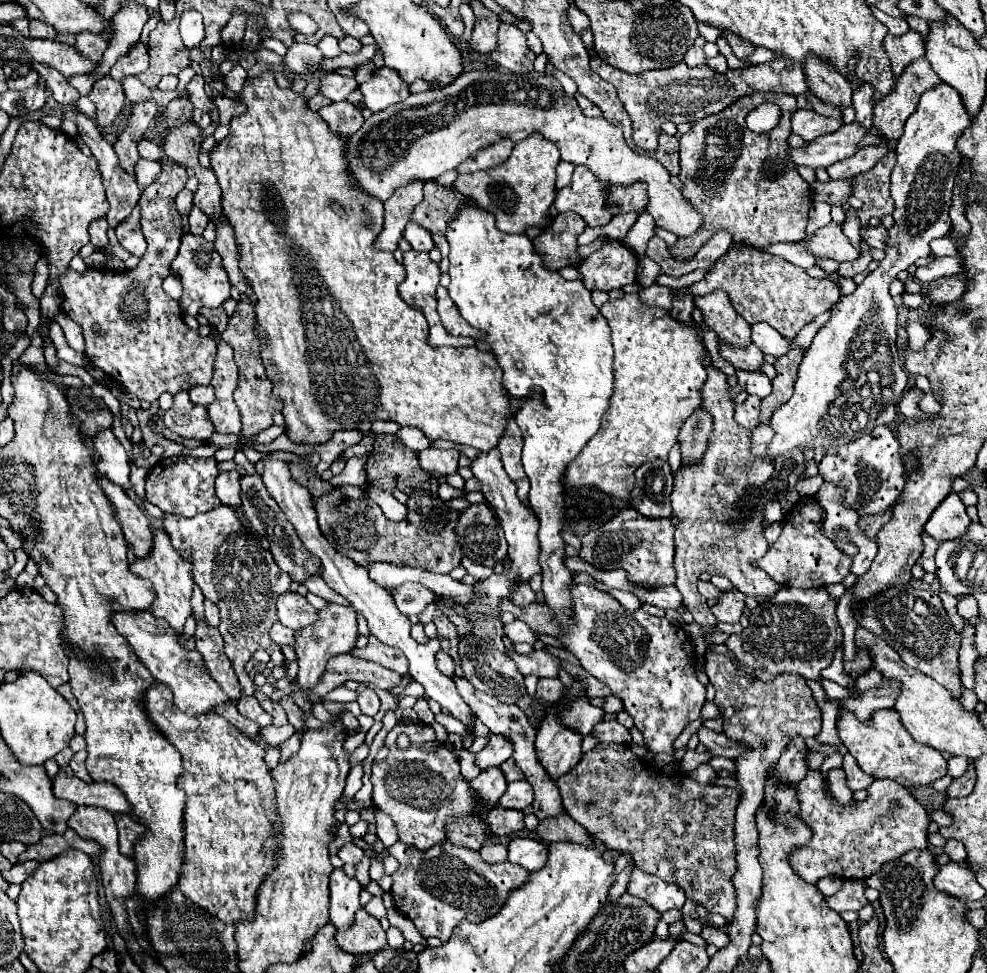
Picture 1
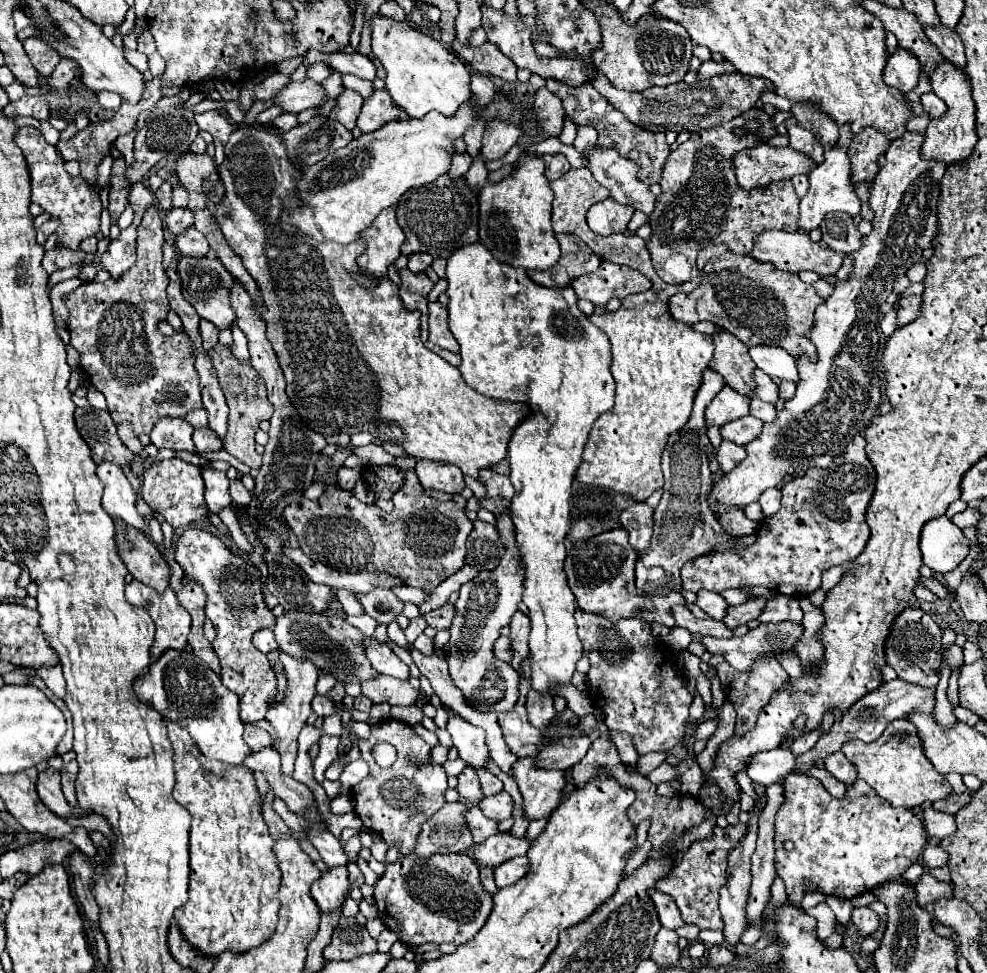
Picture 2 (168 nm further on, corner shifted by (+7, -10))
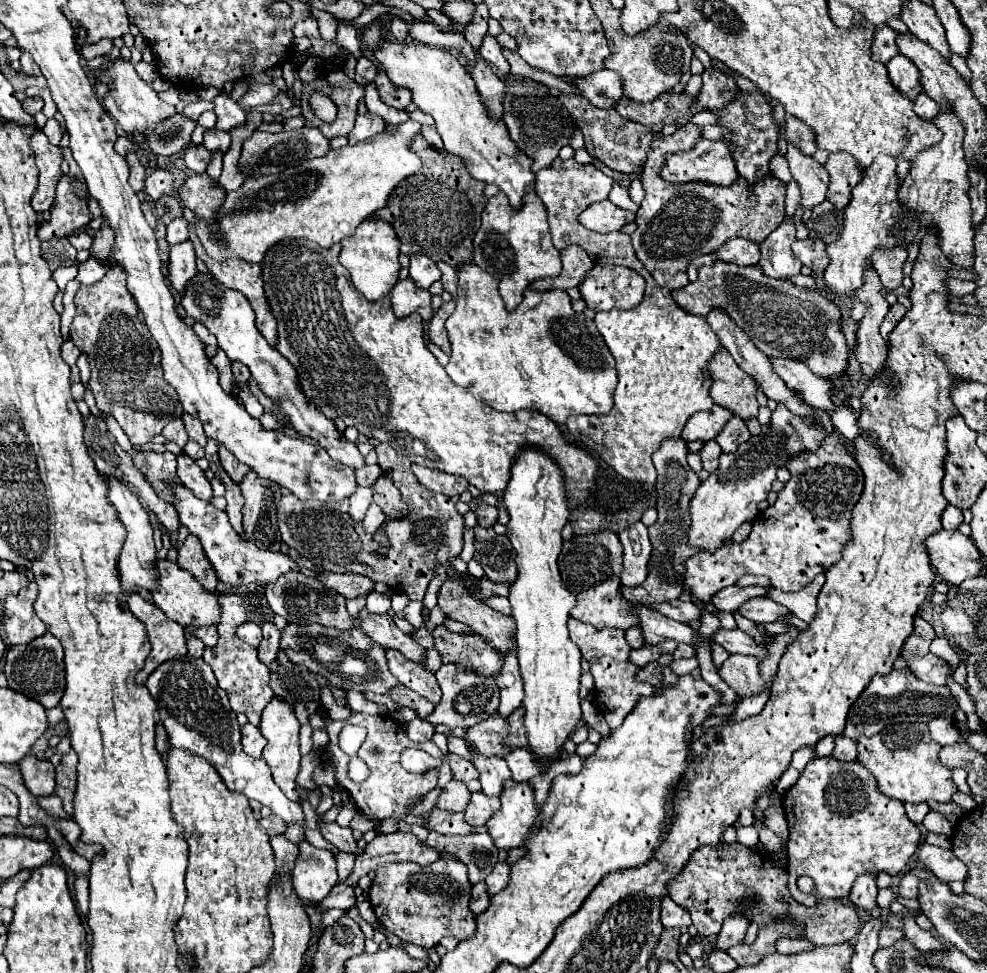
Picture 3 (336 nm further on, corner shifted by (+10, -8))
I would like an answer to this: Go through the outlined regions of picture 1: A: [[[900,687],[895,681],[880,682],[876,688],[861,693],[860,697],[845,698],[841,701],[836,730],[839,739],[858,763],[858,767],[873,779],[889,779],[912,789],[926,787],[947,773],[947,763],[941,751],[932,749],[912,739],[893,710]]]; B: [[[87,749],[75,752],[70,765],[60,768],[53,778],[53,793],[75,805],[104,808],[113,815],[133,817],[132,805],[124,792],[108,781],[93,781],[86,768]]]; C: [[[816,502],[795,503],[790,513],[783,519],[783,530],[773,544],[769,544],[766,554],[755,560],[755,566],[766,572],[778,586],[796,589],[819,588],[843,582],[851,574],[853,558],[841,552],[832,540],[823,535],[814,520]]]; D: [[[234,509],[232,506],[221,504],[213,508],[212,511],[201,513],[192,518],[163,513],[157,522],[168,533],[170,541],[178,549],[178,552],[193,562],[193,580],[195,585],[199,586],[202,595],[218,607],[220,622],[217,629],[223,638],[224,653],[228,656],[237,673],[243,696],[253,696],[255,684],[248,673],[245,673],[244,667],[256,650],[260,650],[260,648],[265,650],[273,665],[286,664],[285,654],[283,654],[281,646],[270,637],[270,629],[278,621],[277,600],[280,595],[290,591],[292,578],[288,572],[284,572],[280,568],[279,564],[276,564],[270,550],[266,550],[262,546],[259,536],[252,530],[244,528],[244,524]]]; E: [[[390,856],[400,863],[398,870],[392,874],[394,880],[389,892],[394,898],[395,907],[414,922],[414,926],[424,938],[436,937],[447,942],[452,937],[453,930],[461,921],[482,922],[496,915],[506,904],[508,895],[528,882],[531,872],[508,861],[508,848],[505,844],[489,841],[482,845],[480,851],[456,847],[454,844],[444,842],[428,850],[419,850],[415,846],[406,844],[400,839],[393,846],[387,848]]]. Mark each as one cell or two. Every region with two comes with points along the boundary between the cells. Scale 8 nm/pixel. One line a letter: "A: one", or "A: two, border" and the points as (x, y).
A: two, border (841, 709), (849, 709), (863, 721), (869, 719), (876, 709), (892, 709)
B: two, border (69, 766), (82, 779), (92, 781)
C: one
D: one
E: two, border (478, 851), (477, 853), (487, 862), (507, 861)

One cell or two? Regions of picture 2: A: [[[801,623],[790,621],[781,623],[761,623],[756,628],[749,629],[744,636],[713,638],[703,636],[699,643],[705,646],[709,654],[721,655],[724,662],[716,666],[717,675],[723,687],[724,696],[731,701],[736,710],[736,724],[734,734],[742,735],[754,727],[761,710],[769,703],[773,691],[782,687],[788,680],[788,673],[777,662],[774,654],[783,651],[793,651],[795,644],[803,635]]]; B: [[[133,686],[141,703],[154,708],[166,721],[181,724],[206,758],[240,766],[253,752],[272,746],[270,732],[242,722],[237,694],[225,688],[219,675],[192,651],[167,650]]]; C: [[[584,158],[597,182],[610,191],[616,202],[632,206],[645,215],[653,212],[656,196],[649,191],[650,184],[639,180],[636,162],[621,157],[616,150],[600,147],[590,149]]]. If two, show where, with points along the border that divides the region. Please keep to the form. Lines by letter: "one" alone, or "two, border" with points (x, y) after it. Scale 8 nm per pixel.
A: two, border (773, 655), (759, 655), (745, 671), (738, 671), (725, 661)
B: two, border (245, 724), (243, 726), (242, 738), (253, 751)
C: one

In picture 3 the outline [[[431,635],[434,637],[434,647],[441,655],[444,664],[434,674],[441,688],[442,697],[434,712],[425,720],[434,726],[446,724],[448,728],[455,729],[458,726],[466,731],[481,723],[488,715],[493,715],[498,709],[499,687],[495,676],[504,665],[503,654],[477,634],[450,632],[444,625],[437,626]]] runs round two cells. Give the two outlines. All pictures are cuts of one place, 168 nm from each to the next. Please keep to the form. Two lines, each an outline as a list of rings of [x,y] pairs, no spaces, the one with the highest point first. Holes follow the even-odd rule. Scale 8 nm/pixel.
[[[439,625],[431,635],[443,664],[456,663],[461,668],[474,669],[479,675],[492,677],[497,676],[504,665],[503,654],[477,634],[454,633]]]
[[[456,663],[444,664],[434,675],[441,688],[442,697],[434,712],[425,718],[430,724],[446,724],[451,729],[458,726],[466,731],[497,711],[499,687],[495,677],[479,675],[474,669],[464,669]]]

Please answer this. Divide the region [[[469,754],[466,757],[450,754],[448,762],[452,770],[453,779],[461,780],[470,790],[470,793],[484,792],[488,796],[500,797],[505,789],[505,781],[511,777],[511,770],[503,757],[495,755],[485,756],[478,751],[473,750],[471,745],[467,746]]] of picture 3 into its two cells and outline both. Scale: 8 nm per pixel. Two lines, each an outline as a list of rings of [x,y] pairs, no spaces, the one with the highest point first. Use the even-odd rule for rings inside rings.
[[[471,745],[468,758],[474,763],[479,773],[481,791],[488,796],[500,797],[505,789],[505,781],[511,777],[511,770],[503,757],[495,755],[485,756],[473,750]]]
[[[450,754],[448,756],[450,769],[452,770],[453,779],[461,780],[470,790],[470,793],[481,792],[481,784],[479,784],[479,773],[474,767],[471,759],[457,756],[457,754]]]

